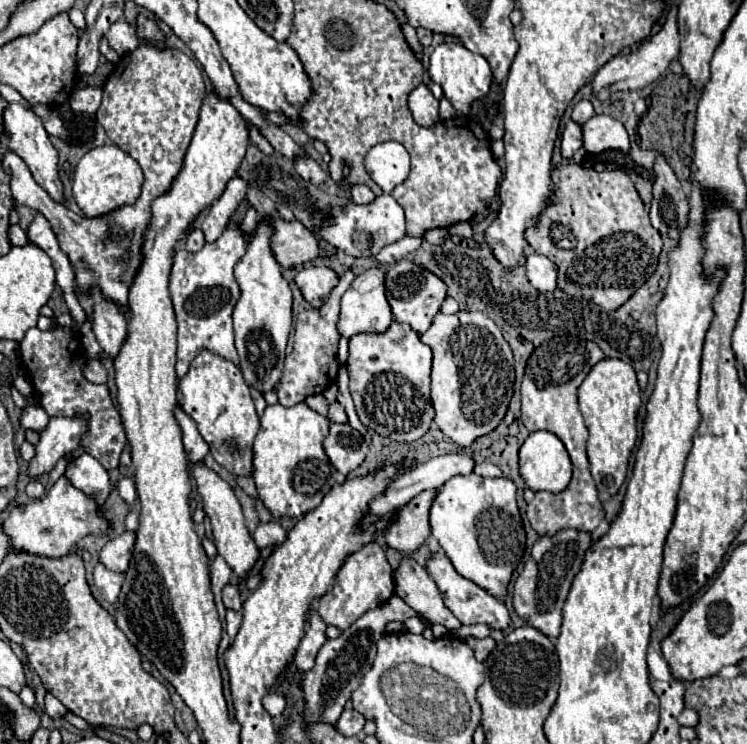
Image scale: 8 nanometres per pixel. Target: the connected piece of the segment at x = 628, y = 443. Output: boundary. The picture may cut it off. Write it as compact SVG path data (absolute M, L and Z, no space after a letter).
M605 358L587 374L579 388L579 410L589 428L587 456L597 490L615 496L625 482L629 470L629 456L637 444L637 414L641 408L641 390L633 366L627 362Z

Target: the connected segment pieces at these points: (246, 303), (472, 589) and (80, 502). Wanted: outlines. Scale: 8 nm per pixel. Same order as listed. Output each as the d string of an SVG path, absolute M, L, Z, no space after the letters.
M261 224L255 230L255 236L247 246L245 256L235 266L235 278L241 286L241 298L233 310L239 368L243 372L247 386L255 388L261 394L275 390L275 386L281 382L285 346L293 324L291 288L283 280L281 266L275 262L273 252L269 250L269 238L271 238L271 228Z
M439 552L431 554L431 556L427 558L427 572L429 572L429 576L435 580L439 592L441 592L441 596L443 596L445 606L447 606L463 624L471 626L471 624L483 624L483 622L485 622L485 624L489 624L491 628L497 628L497 630L505 630L505 628L509 626L511 620L509 620L509 612L507 612L503 600L491 596L487 590L483 590L483 588L477 586L475 582L471 582L471 580L463 578L461 574L457 574L455 568L453 568L453 564L449 562L449 558L447 558L445 554L439 554Z
M61 476L43 498L11 508L7 520L1 526L1 532L9 538L9 550L13 552L29 552L45 558L63 558L83 536L109 532L109 524L97 510L93 498L69 486L69 480Z

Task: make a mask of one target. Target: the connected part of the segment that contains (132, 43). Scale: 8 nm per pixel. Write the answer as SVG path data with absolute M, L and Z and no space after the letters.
M117 20L109 32L105 34L107 40L109 40L109 46L119 54L119 56L125 56L129 52L133 52L139 44L141 44L141 38L137 36L137 30L133 24L127 24L125 20Z

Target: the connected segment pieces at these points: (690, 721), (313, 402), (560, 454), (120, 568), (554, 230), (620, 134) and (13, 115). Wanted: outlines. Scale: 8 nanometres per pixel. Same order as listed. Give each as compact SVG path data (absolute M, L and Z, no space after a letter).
M685 708L681 712L681 718L679 718L680 726L694 728L699 722L699 714L693 710L693 708Z
M319 394L319 396L309 396L307 398L307 406L311 408L311 410L315 410L315 412L319 412L319 414L327 414L327 408L329 408L329 404L327 404L327 400Z
M545 430L531 432L523 442L519 450L519 470L533 492L561 492L571 480L571 460L563 442Z
M123 532L117 538L111 538L101 550L101 562L111 572L125 572L129 566L129 558L133 552L135 532Z
M573 162L555 168L551 180L555 190L549 196L549 204L535 224L525 230L525 240L537 254L547 256L557 266L557 288L561 292L593 300L605 310L621 308L653 276L663 248L661 236L649 226L649 214L635 184L621 168L595 172L593 168L583 168Z
M593 116L583 124L583 148L591 154L599 154L603 150L629 150L627 130L609 116Z
M9 104L9 110L5 114L5 124L7 124L7 138L9 138L9 150L15 152L17 156L21 156L25 160L25 164L29 166L35 182L51 196L53 202L65 204L65 192L63 192L63 182L61 182L61 174L59 174L59 160L57 160L57 150L53 148L43 122L39 116L35 116L33 112L27 112L23 106L19 104Z

